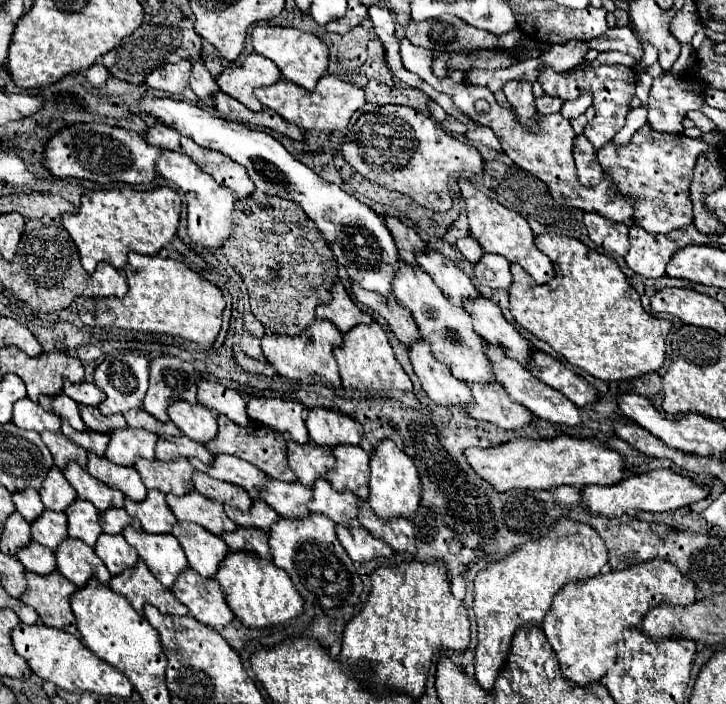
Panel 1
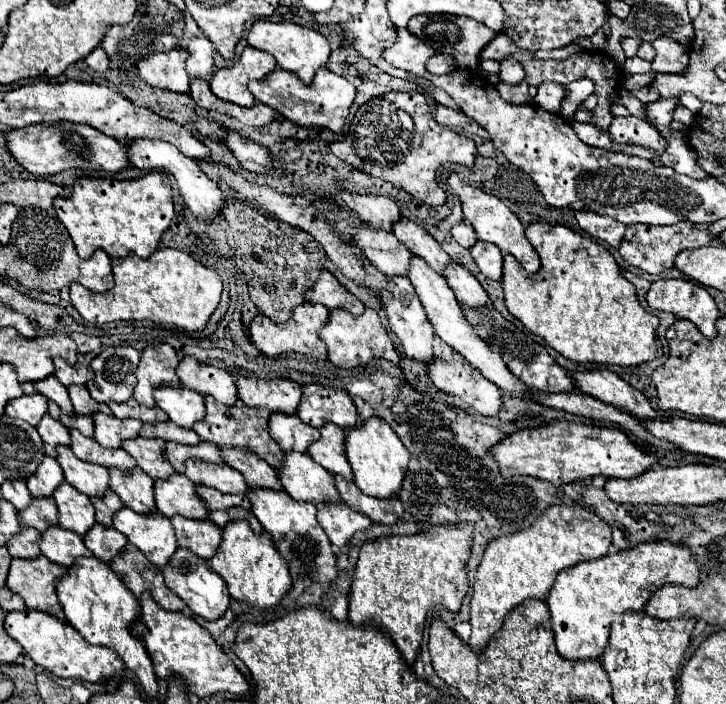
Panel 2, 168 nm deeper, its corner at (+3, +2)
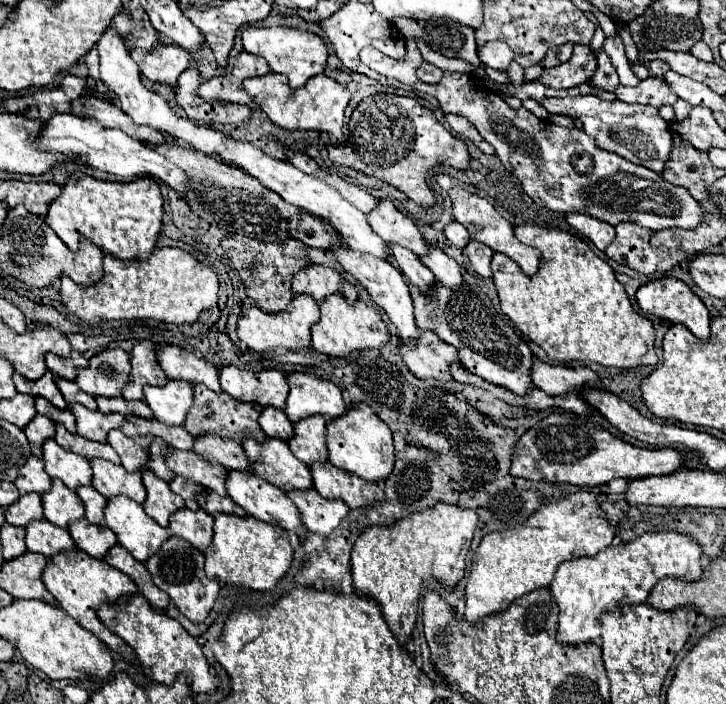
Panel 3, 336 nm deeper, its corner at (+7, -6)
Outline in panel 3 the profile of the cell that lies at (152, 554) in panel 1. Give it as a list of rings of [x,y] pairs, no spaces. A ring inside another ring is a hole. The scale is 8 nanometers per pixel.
[[[129,497],[107,499],[105,525],[117,535],[119,543],[139,561],[147,561],[165,539],[169,531],[153,523],[143,507]]]

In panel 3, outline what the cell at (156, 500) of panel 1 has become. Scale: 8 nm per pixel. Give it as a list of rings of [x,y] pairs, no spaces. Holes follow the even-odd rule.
[[[91,459],[93,467],[93,489],[97,489],[103,497],[113,495],[127,495],[129,499],[143,503],[145,501],[145,487],[141,481],[139,471],[125,471],[121,465],[107,463],[105,459]]]

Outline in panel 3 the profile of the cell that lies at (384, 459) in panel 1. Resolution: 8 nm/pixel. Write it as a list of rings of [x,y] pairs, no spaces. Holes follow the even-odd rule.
[[[365,403],[349,405],[347,413],[341,419],[331,419],[325,431],[329,461],[335,467],[341,467],[349,473],[363,477],[365,481],[377,483],[387,479],[393,471],[395,455],[393,455],[393,435],[391,429],[373,413],[373,409]]]

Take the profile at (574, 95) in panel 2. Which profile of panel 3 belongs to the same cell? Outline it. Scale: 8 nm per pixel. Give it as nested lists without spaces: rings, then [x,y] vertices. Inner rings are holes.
[[[599,49],[595,55],[597,55],[597,75],[593,75],[593,87],[613,91],[619,85],[617,71],[615,71],[609,55],[603,49]]]

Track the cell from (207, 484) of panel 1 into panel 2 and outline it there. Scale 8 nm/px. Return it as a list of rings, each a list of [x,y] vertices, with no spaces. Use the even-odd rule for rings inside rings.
[[[189,459],[185,463],[185,475],[197,485],[207,485],[221,493],[247,493],[249,489],[241,479],[241,473],[233,471],[229,465],[211,465]]]

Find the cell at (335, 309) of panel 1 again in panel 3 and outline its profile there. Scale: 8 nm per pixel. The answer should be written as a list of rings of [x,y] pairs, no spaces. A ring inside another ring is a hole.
[[[309,265],[293,277],[293,293],[309,293],[315,301],[323,301],[327,295],[337,291],[341,291],[349,303],[357,301],[357,287],[329,267]]]

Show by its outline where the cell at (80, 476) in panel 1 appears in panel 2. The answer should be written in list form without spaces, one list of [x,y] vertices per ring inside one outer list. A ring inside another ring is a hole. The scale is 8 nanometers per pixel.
[[[59,445],[57,447],[57,461],[63,467],[65,481],[71,483],[77,491],[85,493],[87,497],[103,497],[109,489],[109,471],[107,467],[93,465],[87,461],[81,461],[73,455],[69,447]]]

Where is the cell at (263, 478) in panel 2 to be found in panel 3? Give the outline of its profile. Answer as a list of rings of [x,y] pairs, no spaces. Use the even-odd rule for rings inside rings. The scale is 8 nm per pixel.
[[[205,433],[193,441],[193,451],[205,459],[213,459],[213,461],[221,463],[225,469],[251,471],[249,461],[247,461],[241,445],[235,443],[233,439],[225,439],[225,437],[213,435],[213,433]]]

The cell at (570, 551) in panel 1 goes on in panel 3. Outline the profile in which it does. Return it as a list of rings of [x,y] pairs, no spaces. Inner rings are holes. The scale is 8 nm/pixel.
[[[577,491],[573,495],[563,495],[561,499],[549,499],[521,527],[501,529],[501,531],[495,531],[495,533],[489,533],[483,537],[483,541],[479,543],[479,547],[473,553],[471,575],[469,575],[469,581],[465,587],[465,601],[467,601],[465,619],[475,623],[481,617],[491,615],[495,611],[505,611],[513,603],[513,599],[517,599],[529,591],[549,587],[559,563],[563,563],[567,559],[575,559],[579,555],[597,555],[597,551],[611,545],[613,537],[615,537],[613,525],[609,525],[609,521],[605,519],[605,513],[601,511],[601,507],[597,503],[595,493]]]

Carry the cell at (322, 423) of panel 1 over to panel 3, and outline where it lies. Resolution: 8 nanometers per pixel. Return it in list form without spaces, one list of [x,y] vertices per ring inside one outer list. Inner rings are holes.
[[[289,373],[289,397],[285,405],[285,413],[291,423],[297,423],[307,415],[323,415],[327,419],[335,419],[345,413],[347,403],[343,401],[341,389],[317,375],[311,373]]]

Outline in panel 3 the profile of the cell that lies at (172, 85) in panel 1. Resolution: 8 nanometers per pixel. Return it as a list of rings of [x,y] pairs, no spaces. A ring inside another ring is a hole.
[[[159,45],[157,49],[151,51],[131,47],[131,57],[147,79],[169,85],[177,85],[177,77],[191,63],[189,53],[181,51],[181,47],[177,45]]]

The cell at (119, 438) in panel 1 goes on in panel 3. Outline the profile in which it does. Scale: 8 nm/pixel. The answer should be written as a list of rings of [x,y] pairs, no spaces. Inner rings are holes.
[[[69,405],[67,407],[75,415],[77,433],[85,439],[105,443],[109,429],[119,429],[123,423],[123,417],[119,413],[103,415],[101,411],[91,411],[83,405]]]

